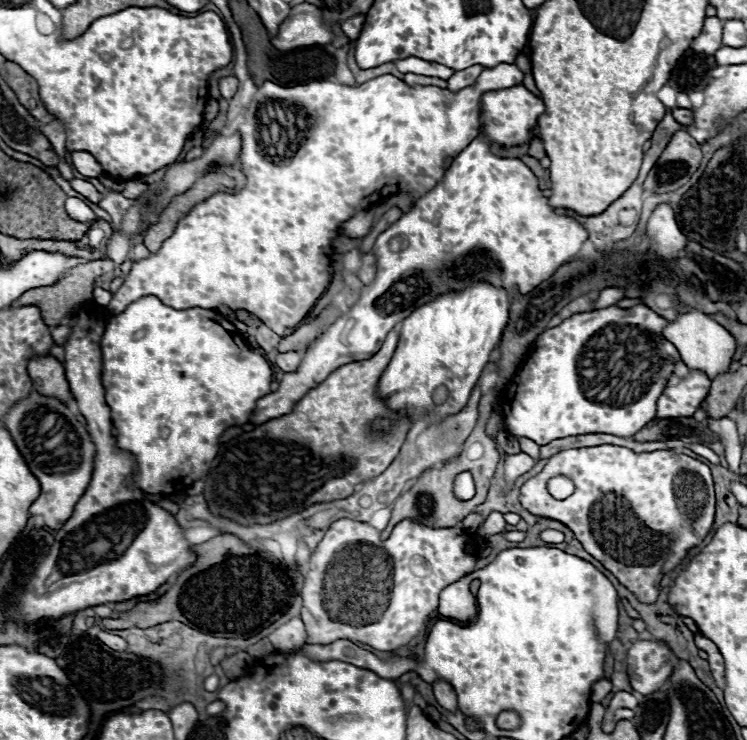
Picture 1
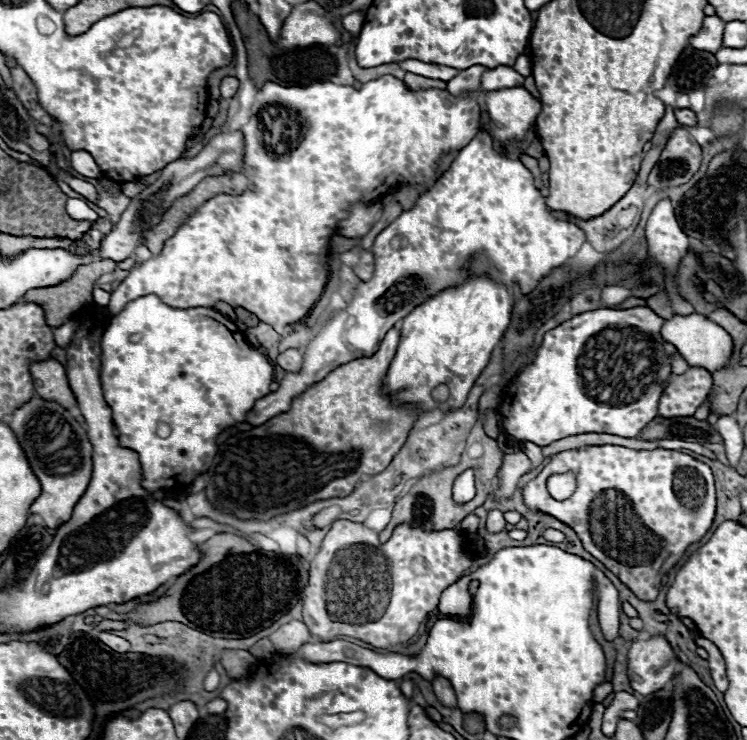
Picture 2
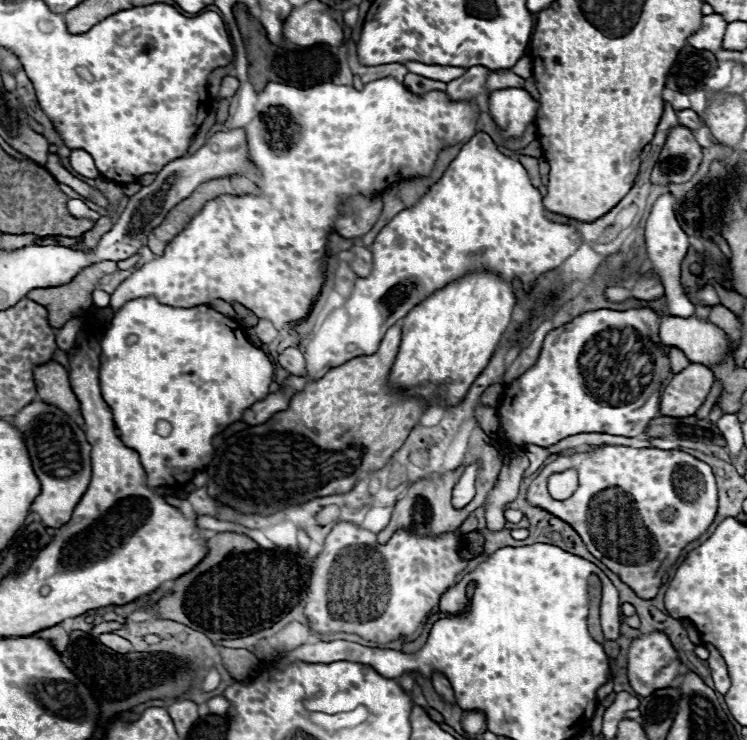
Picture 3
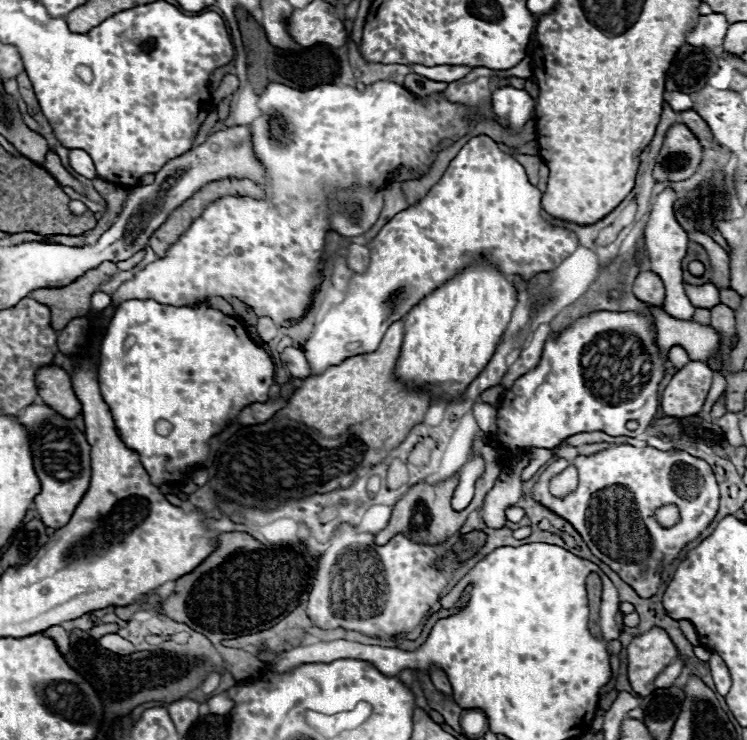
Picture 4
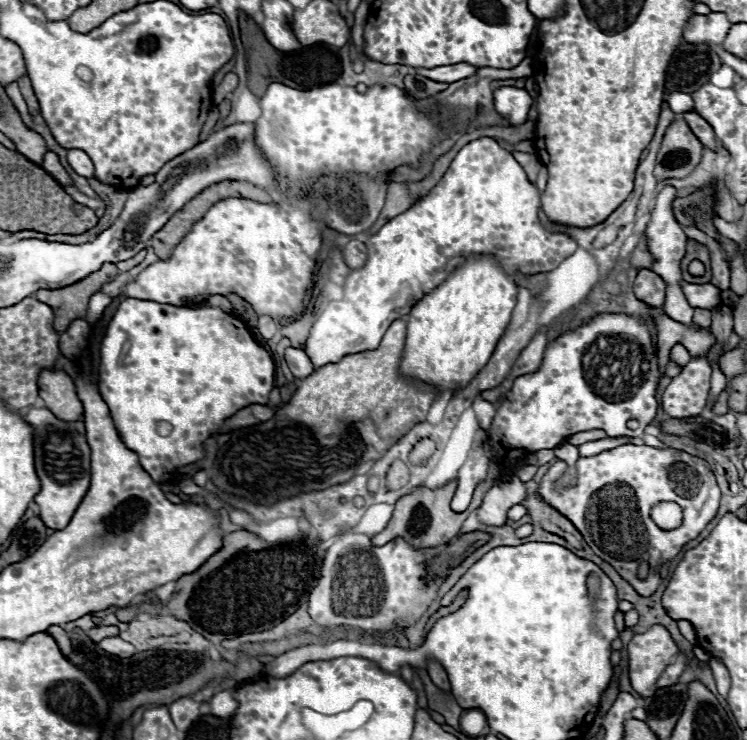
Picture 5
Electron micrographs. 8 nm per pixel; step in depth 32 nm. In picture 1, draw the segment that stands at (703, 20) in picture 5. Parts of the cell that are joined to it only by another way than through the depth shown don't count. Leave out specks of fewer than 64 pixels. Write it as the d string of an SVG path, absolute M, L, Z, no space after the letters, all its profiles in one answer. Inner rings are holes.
M706 18L702 34L696 40L692 40L692 50L704 52L708 56L716 54L716 50L722 48L722 26L722 20Z

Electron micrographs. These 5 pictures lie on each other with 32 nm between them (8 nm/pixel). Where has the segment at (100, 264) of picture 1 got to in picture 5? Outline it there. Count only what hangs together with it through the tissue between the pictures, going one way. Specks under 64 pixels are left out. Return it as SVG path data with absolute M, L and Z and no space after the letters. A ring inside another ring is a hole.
M106 262L100 270L88 274L86 278L82 278L70 286L64 286L58 290L38 290L32 296L52 308L54 328L62 332L68 328L68 324L72 320L86 316L90 296L96 294L102 284L114 280L116 274L118 274L116 264Z

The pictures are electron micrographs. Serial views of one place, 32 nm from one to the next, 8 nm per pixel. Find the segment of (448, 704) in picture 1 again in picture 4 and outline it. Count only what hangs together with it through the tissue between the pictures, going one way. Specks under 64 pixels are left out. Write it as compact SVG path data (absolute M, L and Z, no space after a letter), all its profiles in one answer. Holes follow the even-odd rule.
M432 668L430 670L430 678L432 678L432 682L434 682L434 686L436 686L438 692L442 692L446 696L452 696L452 686L450 686L446 674L440 668Z

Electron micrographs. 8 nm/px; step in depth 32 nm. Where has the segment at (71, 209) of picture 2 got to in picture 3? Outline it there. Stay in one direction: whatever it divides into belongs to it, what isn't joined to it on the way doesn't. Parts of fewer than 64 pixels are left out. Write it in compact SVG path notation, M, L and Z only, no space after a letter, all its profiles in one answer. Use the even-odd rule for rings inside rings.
M68 200L68 212L74 218L90 218L90 220L98 220L101 216L98 212L90 210L82 200Z

